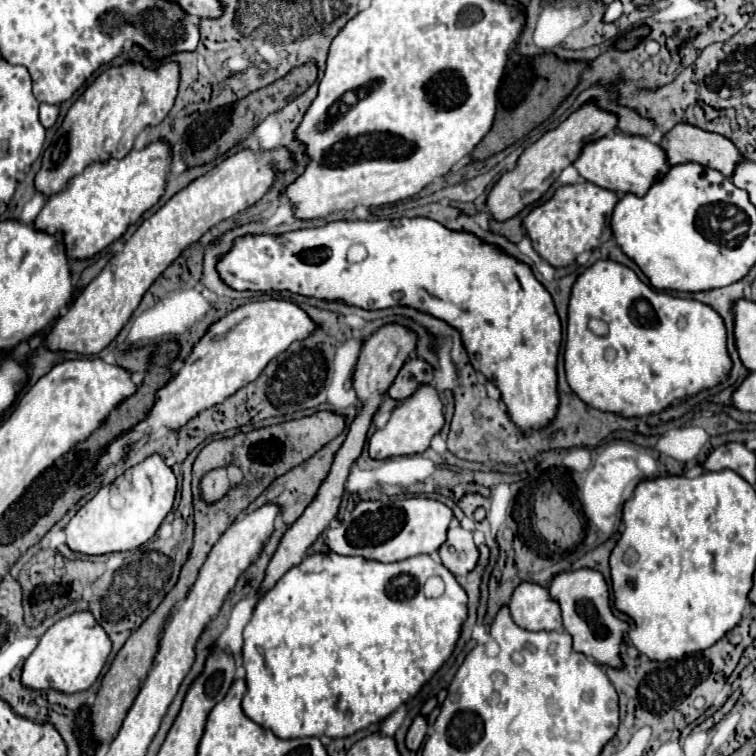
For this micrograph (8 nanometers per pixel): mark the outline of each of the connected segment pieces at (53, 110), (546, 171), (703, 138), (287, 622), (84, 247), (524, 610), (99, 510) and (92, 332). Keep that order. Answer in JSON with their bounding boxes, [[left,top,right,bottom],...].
[[40,103,60,129],[486,101,618,221],[660,123,740,177],[242,553,468,739],[34,141,170,259],[510,583,562,631],[66,455,176,555],[46,149,294,355]]

